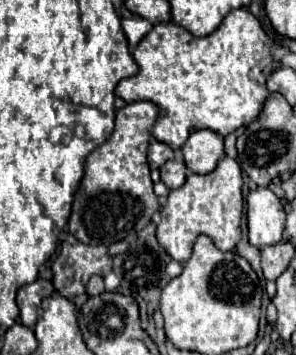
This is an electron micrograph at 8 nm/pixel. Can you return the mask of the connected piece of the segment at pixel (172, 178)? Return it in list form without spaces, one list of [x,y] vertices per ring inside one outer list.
[[[170,159],[164,167],[160,167],[160,177],[170,189],[178,189],[186,181],[186,167],[180,159]]]

